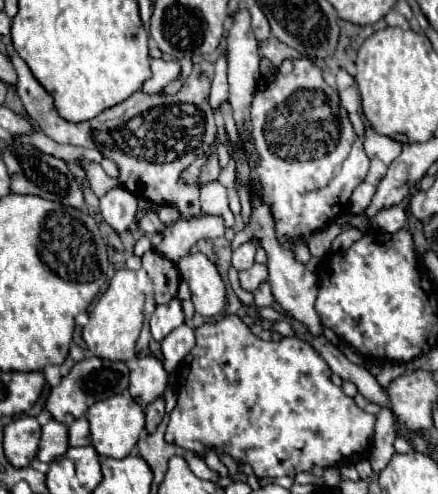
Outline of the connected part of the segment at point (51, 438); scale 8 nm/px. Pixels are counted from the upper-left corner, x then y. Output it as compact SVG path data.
M50 419L44 427L42 427L42 437L40 437L40 445L38 445L38 455L36 459L50 463L56 457L60 457L62 453L66 453L68 449L68 433L66 433L66 425Z

